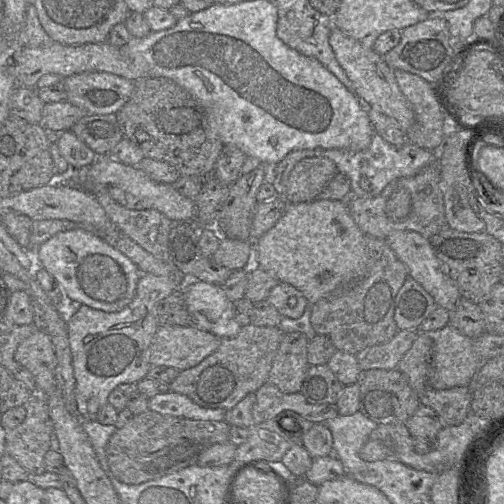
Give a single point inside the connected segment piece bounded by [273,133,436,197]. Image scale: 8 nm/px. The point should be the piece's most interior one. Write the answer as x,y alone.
381,163

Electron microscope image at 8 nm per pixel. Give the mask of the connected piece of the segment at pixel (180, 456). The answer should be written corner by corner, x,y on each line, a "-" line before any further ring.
148,409
116,430
107,443
106,456
114,477
125,484
136,485
194,465
206,448
228,440
229,425
225,421
191,420

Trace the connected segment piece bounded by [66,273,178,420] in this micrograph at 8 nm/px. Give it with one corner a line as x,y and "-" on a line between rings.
142,273
133,300
121,311
107,313
78,303
66,310
67,335
75,379
75,402
80,420
96,420
99,410
108,403
111,391
123,383
137,383
151,368
150,346
160,326
158,303
178,287
164,276

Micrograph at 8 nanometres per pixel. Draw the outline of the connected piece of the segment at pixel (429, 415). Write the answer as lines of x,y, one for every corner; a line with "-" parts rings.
422,404
405,425
413,438
415,450
420,454
427,454
437,447
437,434
444,427
438,414

